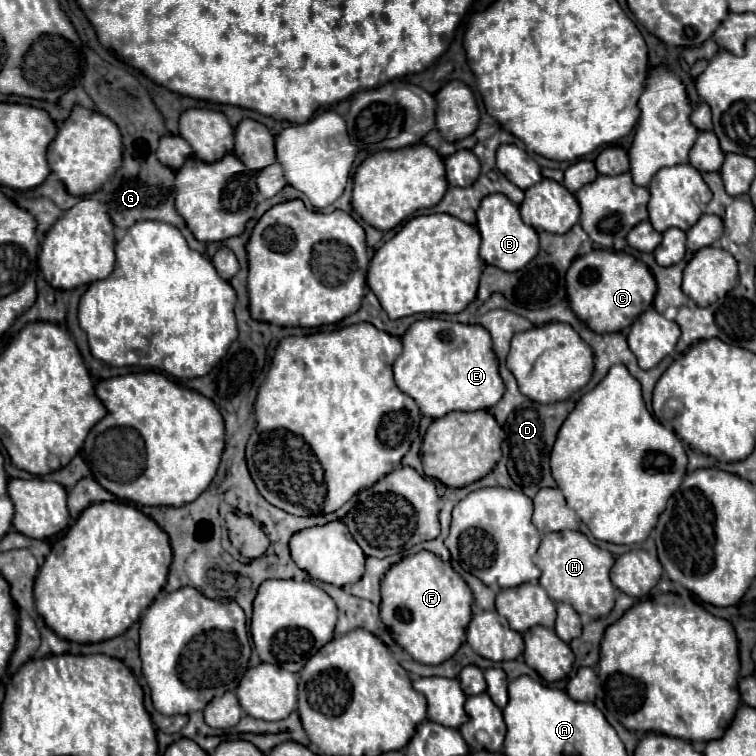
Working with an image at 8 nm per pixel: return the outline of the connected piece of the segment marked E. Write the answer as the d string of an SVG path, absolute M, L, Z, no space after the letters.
M440 318L416 320L402 336L404 350L394 362L394 380L402 392L412 396L424 416L442 418L454 410L488 410L504 396L504 382L498 374L498 360L492 352L492 338L478 324L458 324Z

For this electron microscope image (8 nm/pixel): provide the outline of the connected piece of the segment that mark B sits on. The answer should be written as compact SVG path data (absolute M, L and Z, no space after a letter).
M490 194L490 196L482 198L480 208L476 210L476 216L478 216L478 222L472 226L478 226L478 230L482 234L480 258L486 264L502 268L506 272L516 272L516 270L522 270L538 254L536 230L522 222L518 206L512 204L504 194Z

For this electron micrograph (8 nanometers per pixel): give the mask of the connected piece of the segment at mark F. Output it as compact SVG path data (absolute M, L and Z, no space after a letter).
M428 550L402 558L382 578L380 618L392 638L418 662L440 664L462 644L472 616L472 590L454 568Z

